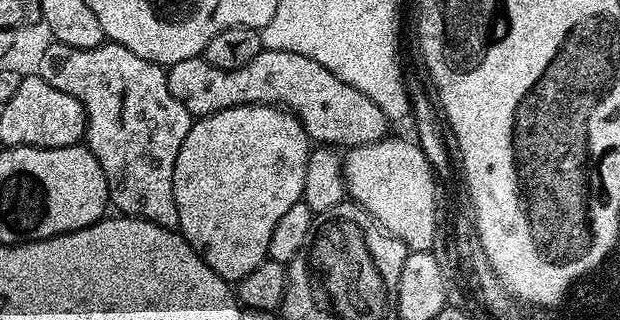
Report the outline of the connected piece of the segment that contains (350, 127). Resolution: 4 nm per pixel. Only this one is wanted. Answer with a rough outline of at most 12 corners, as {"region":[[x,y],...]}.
{"region":[[297,52],[167,70],[192,116],[278,106],[312,143],[373,144],[385,112]]}

